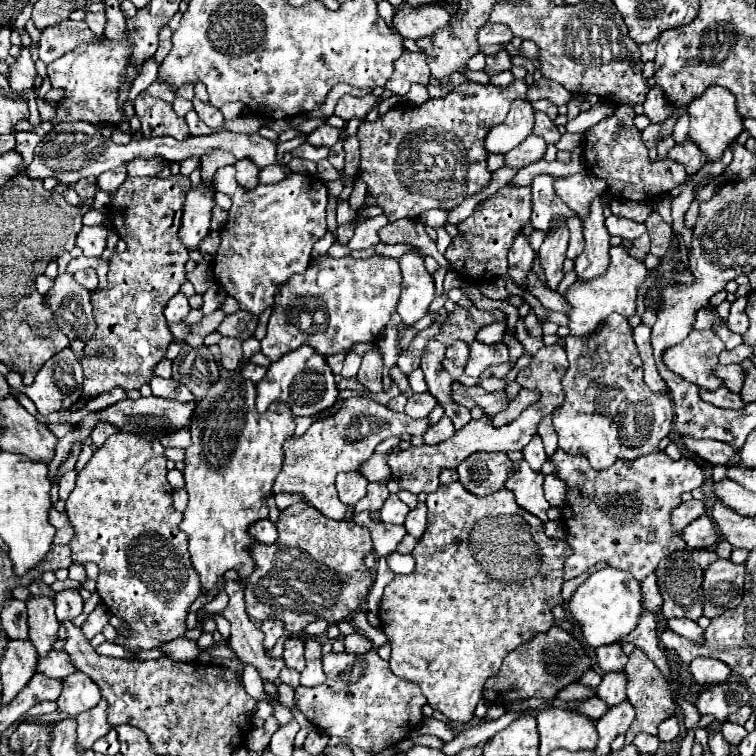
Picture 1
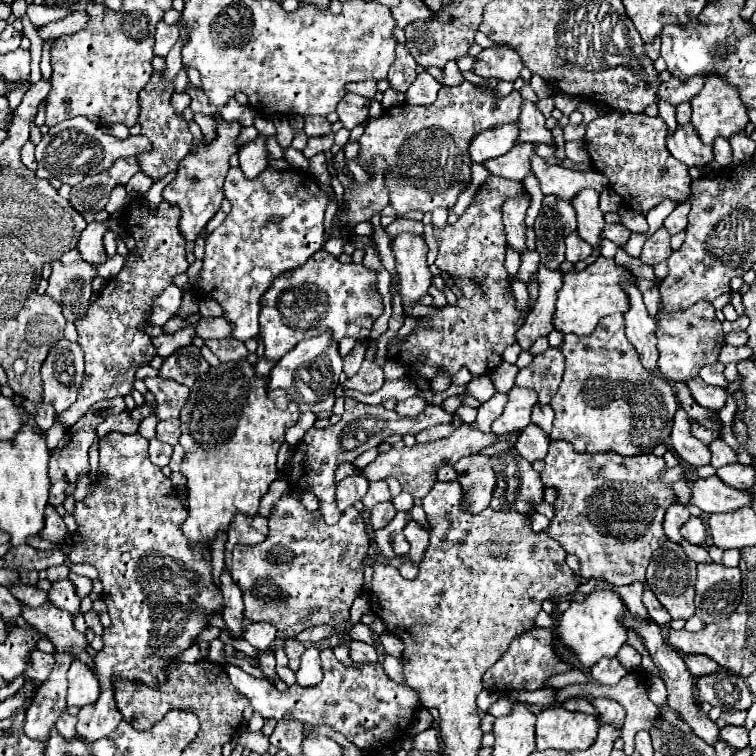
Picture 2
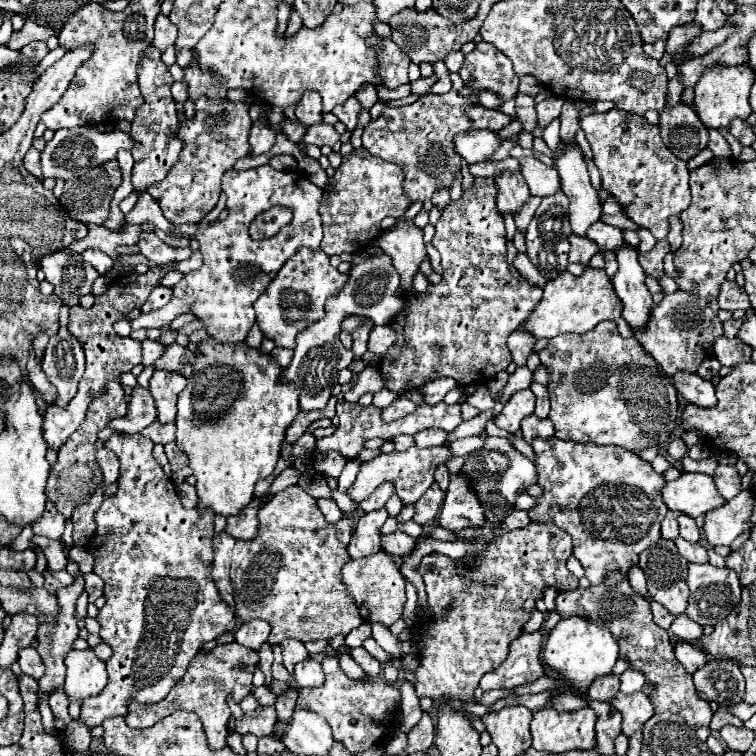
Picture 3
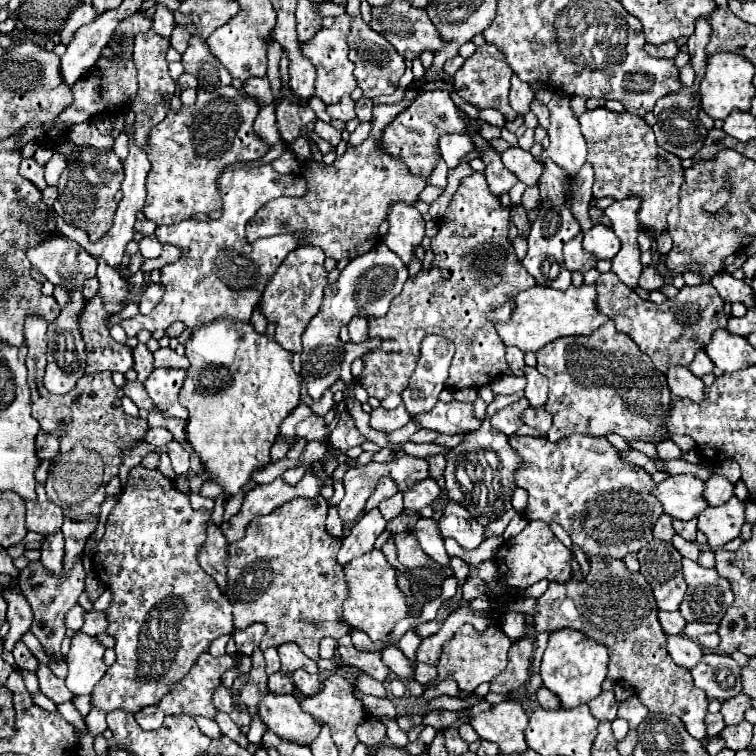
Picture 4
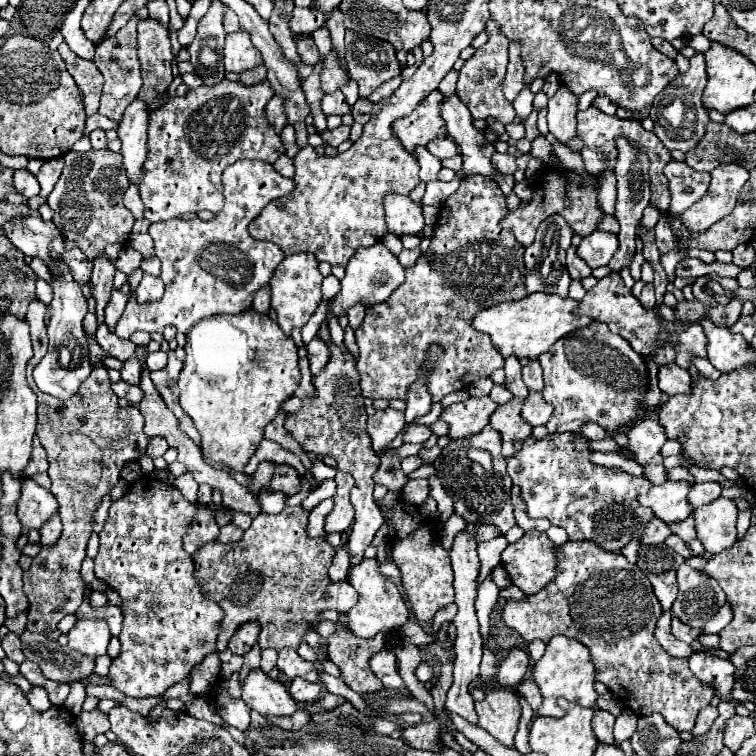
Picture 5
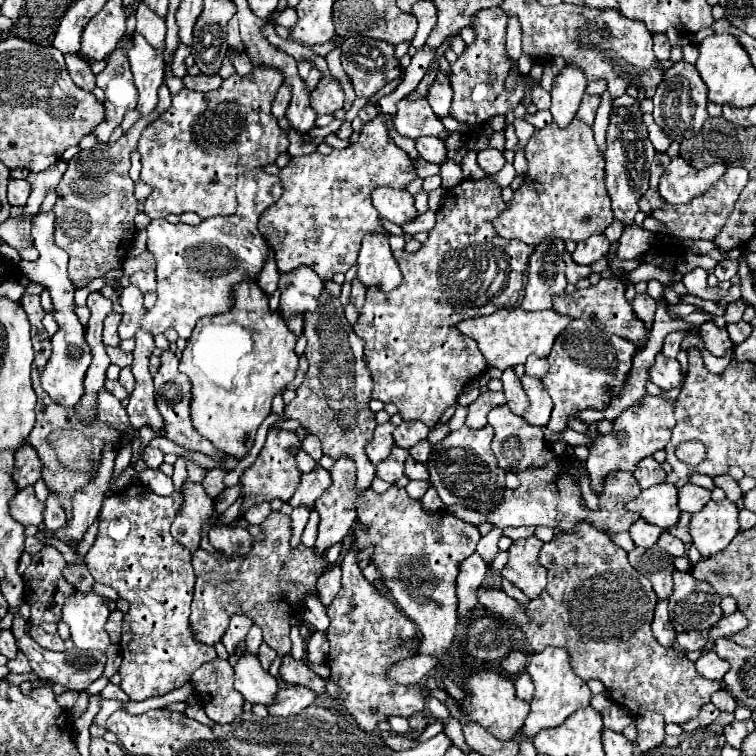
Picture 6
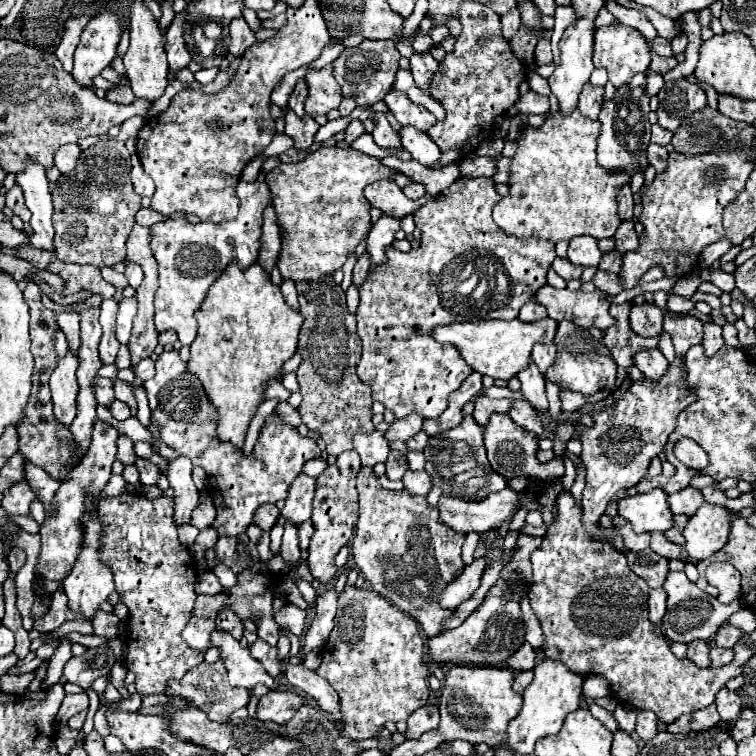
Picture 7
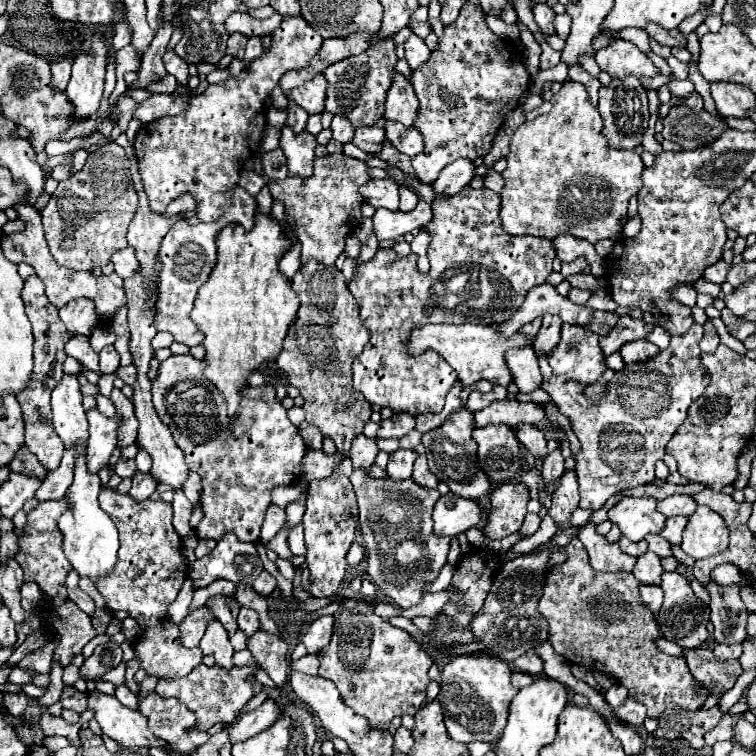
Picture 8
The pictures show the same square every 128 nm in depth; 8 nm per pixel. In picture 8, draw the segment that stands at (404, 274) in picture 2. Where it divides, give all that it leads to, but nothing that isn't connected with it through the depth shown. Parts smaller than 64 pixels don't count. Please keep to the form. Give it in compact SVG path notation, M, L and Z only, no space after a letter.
M376 178L368 180L362 188L360 194L364 200L374 206L374 208L388 208L388 210L398 210L398 184L390 178Z

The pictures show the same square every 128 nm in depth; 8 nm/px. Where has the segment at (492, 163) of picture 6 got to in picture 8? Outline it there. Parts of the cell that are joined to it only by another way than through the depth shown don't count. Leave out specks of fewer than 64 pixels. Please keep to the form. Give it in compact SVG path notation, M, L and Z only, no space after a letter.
M456 160L448 164L432 184L434 196L454 196L474 178L474 164L470 160Z

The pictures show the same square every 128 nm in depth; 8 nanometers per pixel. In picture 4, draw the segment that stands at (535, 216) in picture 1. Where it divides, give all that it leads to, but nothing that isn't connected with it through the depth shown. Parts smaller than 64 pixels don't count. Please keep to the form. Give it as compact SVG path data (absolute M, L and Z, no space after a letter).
M546 160L544 174L538 182L538 188L540 188L540 196L542 196L542 210L540 210L540 216L536 218L536 222L532 224L532 230L528 236L528 254L522 260L522 264L530 272L530 276L536 278L538 286L566 290L570 286L570 272L568 272L568 268L564 268L562 246L580 232L580 226L570 212L566 172L560 170L560 166L554 160Z

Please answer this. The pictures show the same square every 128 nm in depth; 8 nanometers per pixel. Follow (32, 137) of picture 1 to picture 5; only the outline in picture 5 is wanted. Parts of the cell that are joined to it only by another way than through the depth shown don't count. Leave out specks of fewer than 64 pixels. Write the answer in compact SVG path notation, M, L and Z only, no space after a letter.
M26 168L14 172L14 188L18 194L22 194L26 198L32 198L40 192L40 184L36 182L36 176L30 174Z

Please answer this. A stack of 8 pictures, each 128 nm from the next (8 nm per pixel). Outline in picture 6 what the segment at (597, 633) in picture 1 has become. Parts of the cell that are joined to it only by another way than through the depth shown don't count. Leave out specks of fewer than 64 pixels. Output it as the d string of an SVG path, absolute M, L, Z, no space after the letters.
M546 648L540 654L532 654L530 664L528 664L528 674L532 676L536 690L534 690L534 698L530 702L530 714L526 716L526 722L520 730L522 736L526 736L526 738L536 736L542 728L560 726L572 712L586 708L590 704L592 692L588 690L586 682L572 672L570 656L568 656L568 652L564 652L564 648Z

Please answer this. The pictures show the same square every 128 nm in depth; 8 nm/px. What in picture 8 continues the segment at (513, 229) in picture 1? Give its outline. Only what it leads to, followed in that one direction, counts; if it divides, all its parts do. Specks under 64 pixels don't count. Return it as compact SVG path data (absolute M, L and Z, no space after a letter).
M464 186L452 198L436 198L432 202L434 218L432 224L426 224L424 230L432 234L428 246L430 272L418 274L416 254L406 258L398 256L390 248L382 248L376 256L364 264L358 264L354 278L348 288L360 306L360 318L370 330L370 340L364 346L362 354L356 356L352 364L354 390L358 390L370 404L388 406L396 412L422 414L422 412L440 412L444 408L444 398L456 380L456 372L436 352L426 352L424 356L404 356L404 340L414 326L424 324L500 324L520 308L524 296L538 284L544 284L552 272L552 262L556 252L546 238L538 236L510 236L502 230L500 220L500 196L488 188L474 190Z

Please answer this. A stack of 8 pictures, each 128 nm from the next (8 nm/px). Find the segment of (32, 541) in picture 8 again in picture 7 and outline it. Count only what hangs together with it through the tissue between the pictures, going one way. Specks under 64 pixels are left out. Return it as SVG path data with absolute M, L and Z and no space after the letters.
M94 420L94 430L92 430L92 444L86 452L86 456L80 460L80 464L76 464L76 468L70 472L70 478L66 482L60 484L60 488L56 490L56 496L52 500L54 510L50 516L46 516L46 520L40 524L40 556L38 556L38 564L36 564L36 572L46 578L46 580L64 580L70 570L72 564L76 562L76 556L80 552L80 544L82 544L82 532L80 532L80 516L84 514L84 500L86 500L86 492L88 498L96 500L100 496L100 492L104 490L106 482L110 480L110 472L112 472L112 464L116 460L116 440L118 440L118 430L104 420Z

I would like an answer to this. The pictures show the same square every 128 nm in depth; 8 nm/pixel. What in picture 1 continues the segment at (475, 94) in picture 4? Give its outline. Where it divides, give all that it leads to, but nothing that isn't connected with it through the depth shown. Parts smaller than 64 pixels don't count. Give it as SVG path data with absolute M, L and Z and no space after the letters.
M500 50L498 54L492 54L492 56L486 56L486 68L484 72L486 74L500 74L504 70L510 70L512 68L512 56L508 50Z

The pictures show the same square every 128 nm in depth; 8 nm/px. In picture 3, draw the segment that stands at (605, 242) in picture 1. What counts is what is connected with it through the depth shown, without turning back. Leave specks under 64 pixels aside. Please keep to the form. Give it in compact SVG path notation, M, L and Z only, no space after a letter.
M564 142L562 154L552 160L560 174L562 192L570 200L568 218L572 224L572 232L578 236L586 236L586 230L594 222L598 222L602 204L590 184L588 166L586 166L582 148L576 142Z

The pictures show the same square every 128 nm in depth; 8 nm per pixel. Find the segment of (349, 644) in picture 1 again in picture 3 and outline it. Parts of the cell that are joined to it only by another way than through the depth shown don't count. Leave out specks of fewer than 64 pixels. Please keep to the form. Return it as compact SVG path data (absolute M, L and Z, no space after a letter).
M348 648L348 654L364 668L364 672L368 676L378 676L382 672L380 662L374 656L368 656L368 652L364 652L364 648Z

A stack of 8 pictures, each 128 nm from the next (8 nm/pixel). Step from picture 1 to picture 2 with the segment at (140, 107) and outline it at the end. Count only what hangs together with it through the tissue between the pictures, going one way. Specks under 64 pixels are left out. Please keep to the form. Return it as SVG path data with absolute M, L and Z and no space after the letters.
M154 72L148 84L139 93L142 112L138 122L142 126L142 134L152 142L152 150L138 154L137 160L141 172L150 176L154 182L164 178L168 172L174 172L180 160L190 152L190 146L192 146L192 132L188 130L188 124L184 122L180 114L176 114L176 110L170 103L172 92L174 92L174 86L164 80L164 72Z

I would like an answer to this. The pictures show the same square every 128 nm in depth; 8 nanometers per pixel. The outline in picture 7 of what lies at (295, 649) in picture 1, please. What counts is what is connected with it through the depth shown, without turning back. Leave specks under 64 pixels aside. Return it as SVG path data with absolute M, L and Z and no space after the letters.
M286 664L284 676L286 676L286 680L288 680L294 688L298 688L298 690L306 692L308 696L312 696L312 698L318 702L318 706L320 706L326 714L330 714L330 718L332 718L336 724L338 724L338 722L344 724L342 712L340 712L338 692L328 684L328 680L320 678L316 672L308 670L308 668L300 666L300 664L298 664L298 666Z

